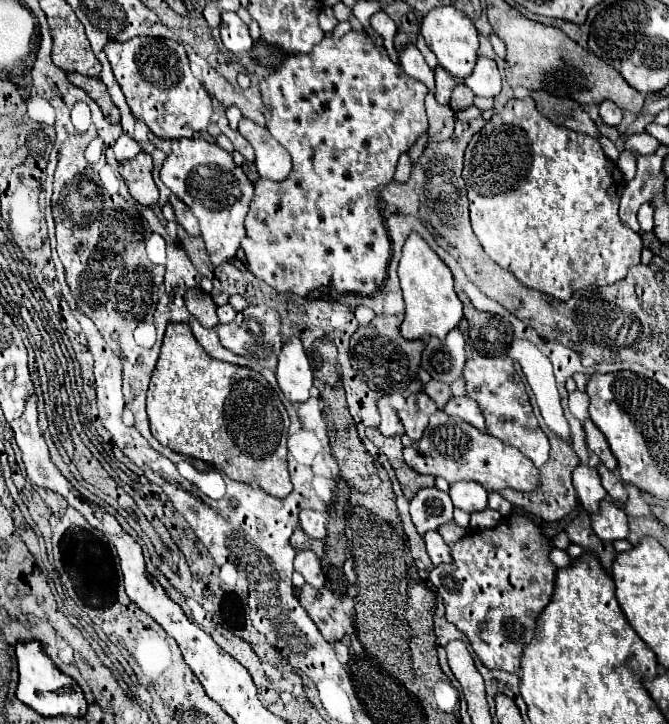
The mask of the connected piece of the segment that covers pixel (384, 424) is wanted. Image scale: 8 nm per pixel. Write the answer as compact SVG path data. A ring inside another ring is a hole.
M383 395L383 397L377 401L377 407L379 407L379 415L381 415L379 431L385 433L387 437L403 435L403 423L399 421L397 411L391 407L391 403L389 403L389 395Z

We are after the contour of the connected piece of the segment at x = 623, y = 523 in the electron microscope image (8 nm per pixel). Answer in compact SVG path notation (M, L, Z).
M601 501L601 511L597 515L591 515L591 527L603 541L627 539L629 535L627 513L611 501Z

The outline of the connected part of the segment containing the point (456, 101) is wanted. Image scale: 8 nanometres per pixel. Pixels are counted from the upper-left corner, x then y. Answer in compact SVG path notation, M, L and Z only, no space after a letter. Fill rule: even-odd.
M459 83L453 93L451 93L451 103L449 107L453 109L453 113L459 113L459 111L465 111L467 107L473 105L473 91L469 91L469 87L465 83Z

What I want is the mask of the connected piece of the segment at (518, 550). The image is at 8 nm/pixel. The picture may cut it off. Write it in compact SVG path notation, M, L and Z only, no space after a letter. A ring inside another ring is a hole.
M515 515L501 521L497 527L491 527L489 531L477 531L469 537L459 539L451 547L453 561L449 565L437 565L429 573L435 593L445 603L447 621L451 621L461 633L467 635L475 655L483 661L485 667L503 669L509 673L519 671L521 665L519 655L523 647L529 643L529 639L533 637L535 621L553 595L555 565L547 557L551 547L553 543L541 535L539 527L531 519L523 515Z

